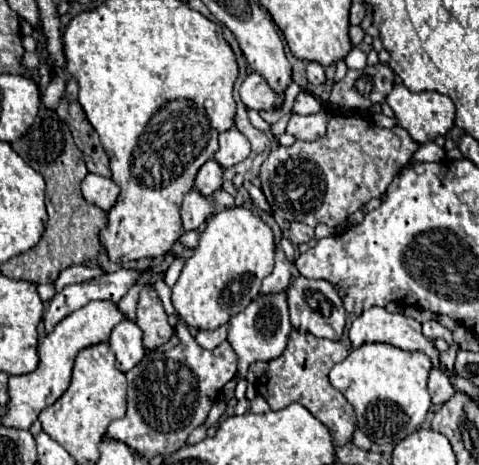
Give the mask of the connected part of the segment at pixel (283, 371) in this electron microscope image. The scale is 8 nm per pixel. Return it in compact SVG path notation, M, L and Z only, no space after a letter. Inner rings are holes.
M293 330L289 336L287 350L277 360L271 360L265 378L261 376L257 380L257 392L267 400L271 410L281 410L293 402L303 404L323 426L329 428L333 446L341 448L353 438L355 410L347 402L347 398L329 384L327 374L335 364L345 360L347 354L349 352L341 342L333 342L327 338L313 338L311 334ZM265 386L267 386L267 394L265 394Z

